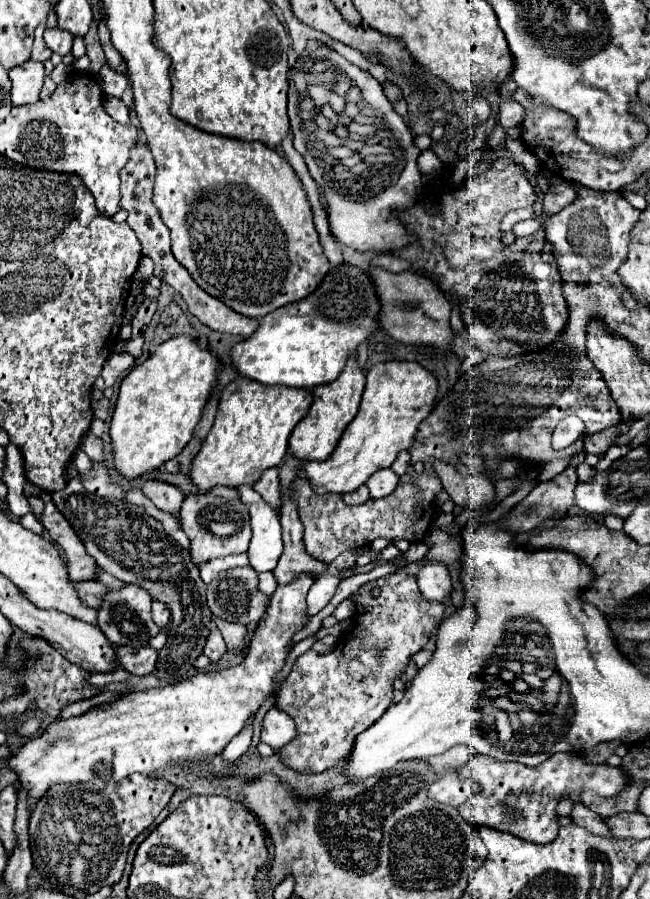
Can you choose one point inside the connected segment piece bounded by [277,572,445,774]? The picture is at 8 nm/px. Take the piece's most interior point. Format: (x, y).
(332, 698)

